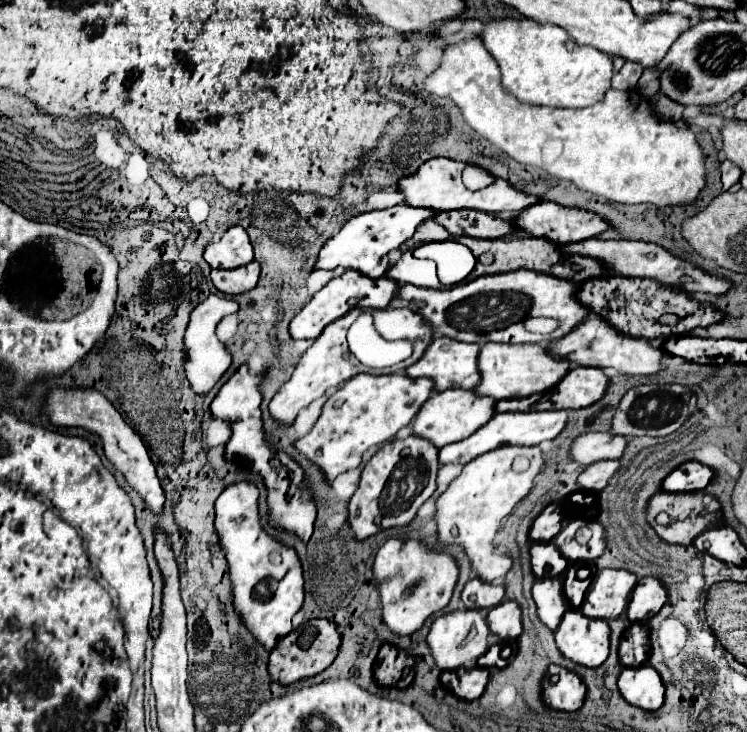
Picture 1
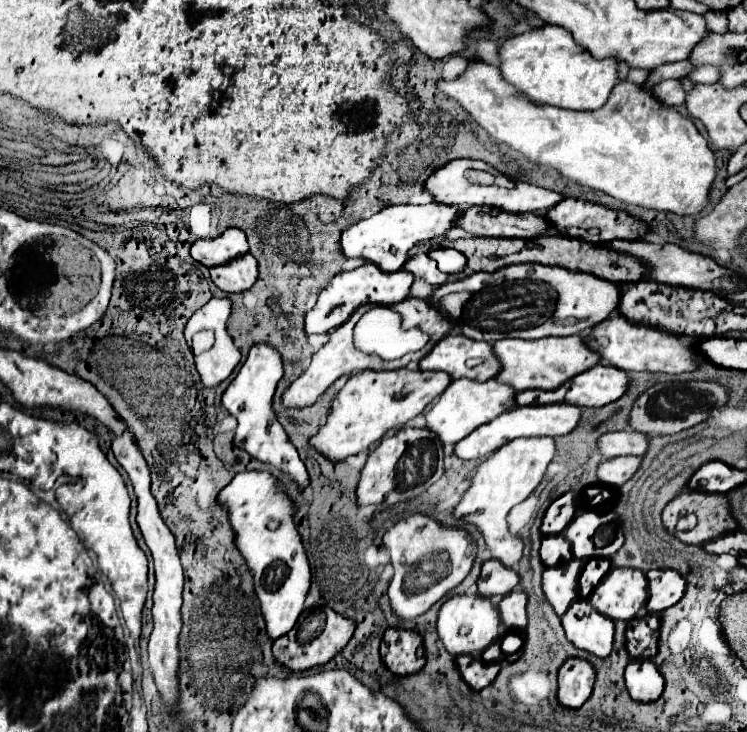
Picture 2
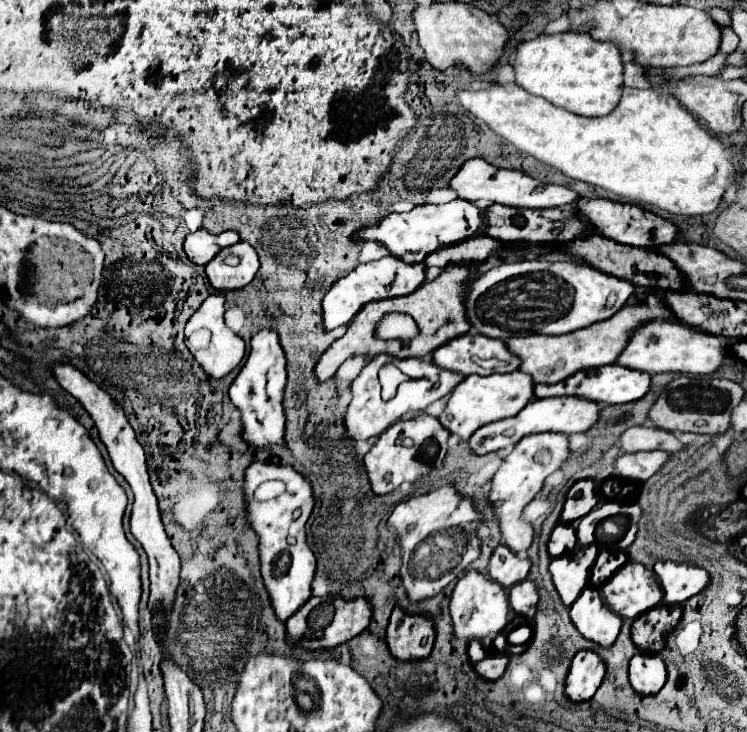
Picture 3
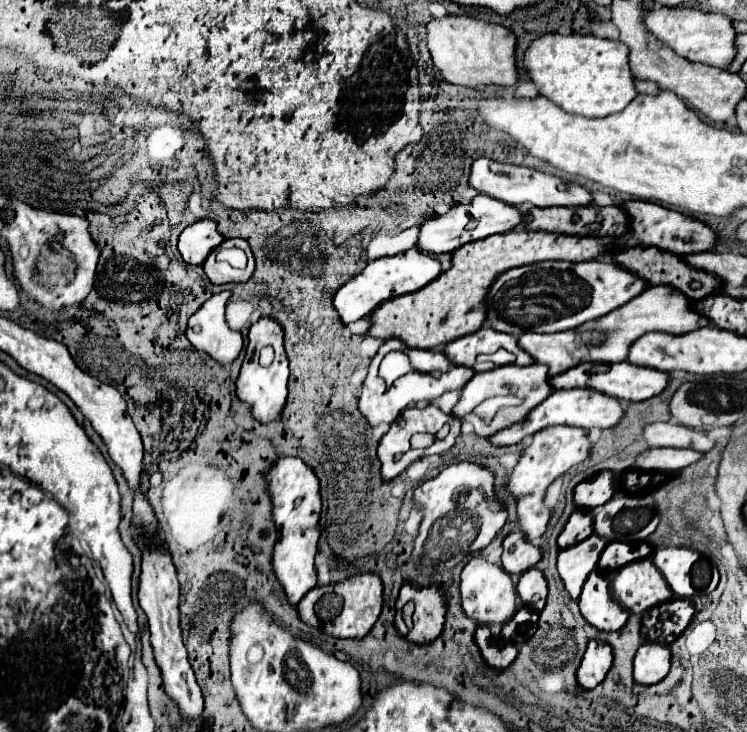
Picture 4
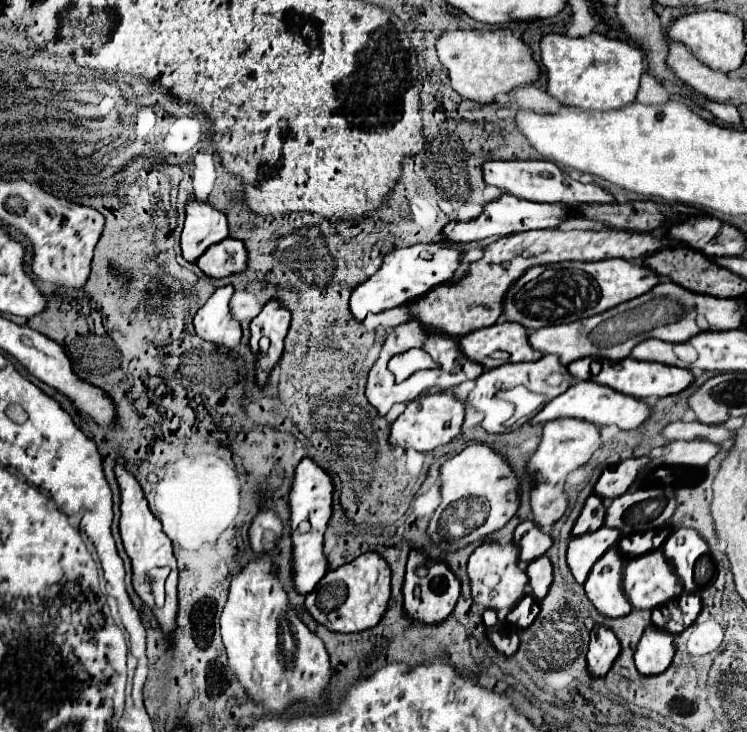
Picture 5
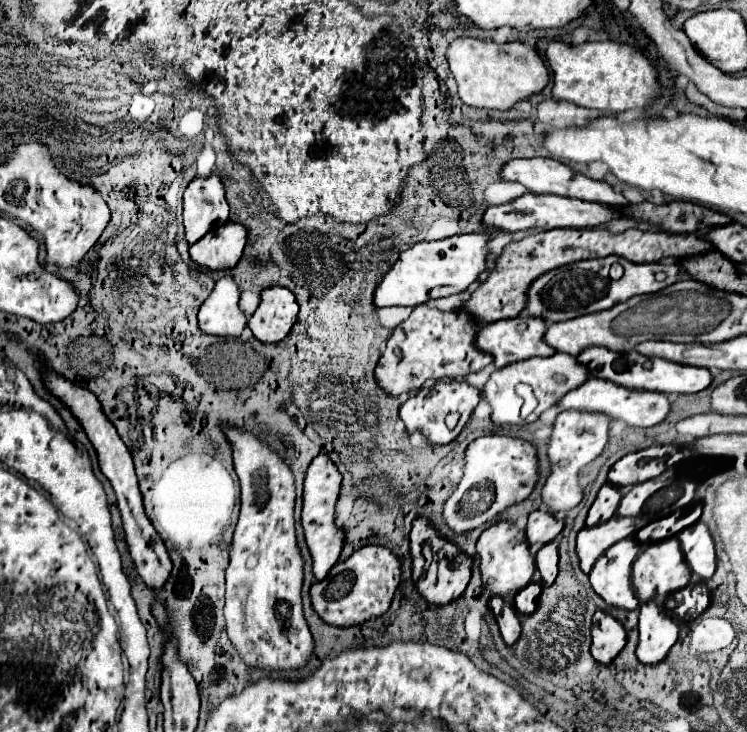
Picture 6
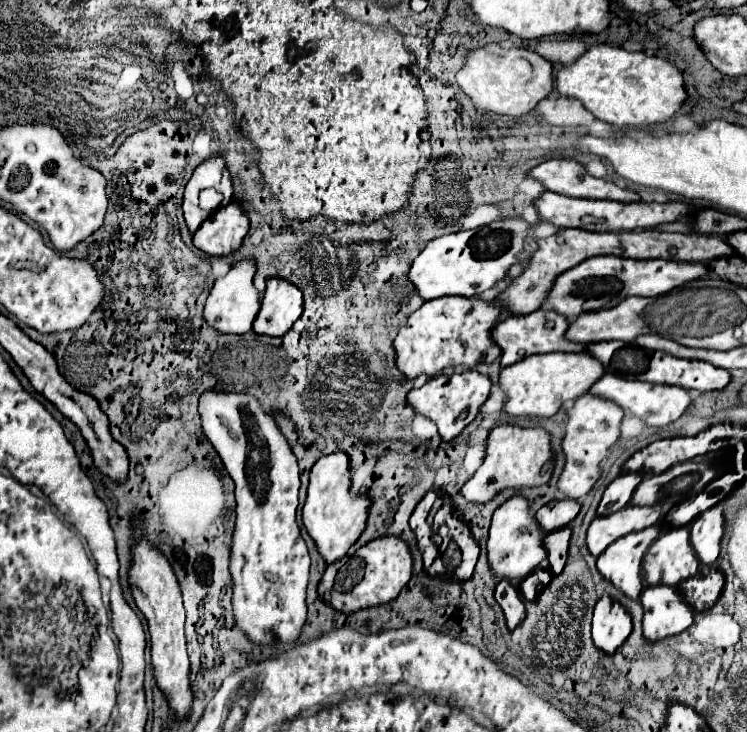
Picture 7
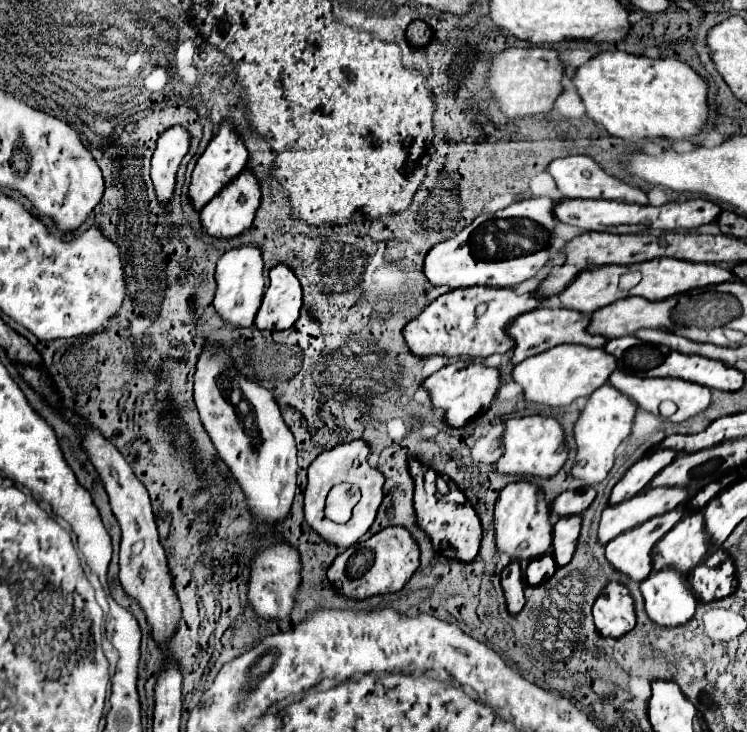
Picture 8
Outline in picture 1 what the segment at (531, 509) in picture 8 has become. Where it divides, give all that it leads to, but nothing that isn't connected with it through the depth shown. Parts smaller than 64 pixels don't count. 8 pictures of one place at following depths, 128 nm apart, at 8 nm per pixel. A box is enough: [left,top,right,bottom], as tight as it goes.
[428,610,488,670]

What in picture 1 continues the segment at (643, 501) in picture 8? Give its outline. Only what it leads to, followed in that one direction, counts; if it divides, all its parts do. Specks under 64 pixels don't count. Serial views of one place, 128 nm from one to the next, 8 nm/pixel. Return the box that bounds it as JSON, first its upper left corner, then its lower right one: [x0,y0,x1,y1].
[532,578,566,630]

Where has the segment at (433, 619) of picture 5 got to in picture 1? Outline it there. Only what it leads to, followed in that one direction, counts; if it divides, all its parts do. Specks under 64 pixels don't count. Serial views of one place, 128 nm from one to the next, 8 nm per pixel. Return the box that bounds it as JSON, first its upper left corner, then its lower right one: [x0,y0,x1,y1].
[374,644,414,690]

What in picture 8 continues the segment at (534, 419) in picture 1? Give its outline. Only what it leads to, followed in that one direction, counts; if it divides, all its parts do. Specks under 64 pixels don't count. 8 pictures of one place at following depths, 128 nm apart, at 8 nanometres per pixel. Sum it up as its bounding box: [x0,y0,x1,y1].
[608,370,712,422]

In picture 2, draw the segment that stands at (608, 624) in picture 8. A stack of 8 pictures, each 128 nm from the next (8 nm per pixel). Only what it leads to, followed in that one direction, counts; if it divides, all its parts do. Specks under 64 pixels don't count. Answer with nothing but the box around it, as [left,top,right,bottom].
[558,658,594,708]

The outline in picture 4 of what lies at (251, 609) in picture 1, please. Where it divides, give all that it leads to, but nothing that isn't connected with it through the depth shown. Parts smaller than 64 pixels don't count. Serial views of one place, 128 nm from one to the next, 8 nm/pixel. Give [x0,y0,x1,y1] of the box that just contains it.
[264,456,320,606]

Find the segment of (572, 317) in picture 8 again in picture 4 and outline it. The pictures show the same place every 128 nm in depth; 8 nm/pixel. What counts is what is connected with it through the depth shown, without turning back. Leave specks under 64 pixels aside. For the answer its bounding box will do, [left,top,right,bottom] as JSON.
[444,326,532,372]

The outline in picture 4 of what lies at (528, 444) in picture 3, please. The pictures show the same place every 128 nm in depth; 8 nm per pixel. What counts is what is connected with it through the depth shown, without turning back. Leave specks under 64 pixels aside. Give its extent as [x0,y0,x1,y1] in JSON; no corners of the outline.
[506,426,590,542]

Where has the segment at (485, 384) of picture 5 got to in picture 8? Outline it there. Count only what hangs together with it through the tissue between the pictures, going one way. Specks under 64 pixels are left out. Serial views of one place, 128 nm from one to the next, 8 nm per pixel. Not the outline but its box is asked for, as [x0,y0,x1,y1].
[512,344,616,406]

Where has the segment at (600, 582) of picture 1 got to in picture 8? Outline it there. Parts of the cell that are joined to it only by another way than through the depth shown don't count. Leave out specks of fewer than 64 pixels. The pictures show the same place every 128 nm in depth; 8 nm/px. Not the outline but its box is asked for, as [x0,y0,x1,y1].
[652,512,710,574]

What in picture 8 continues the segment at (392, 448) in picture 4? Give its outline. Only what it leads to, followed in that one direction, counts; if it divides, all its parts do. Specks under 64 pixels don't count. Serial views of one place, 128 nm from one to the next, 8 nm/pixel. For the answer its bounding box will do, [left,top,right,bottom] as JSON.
[422,360,500,428]

